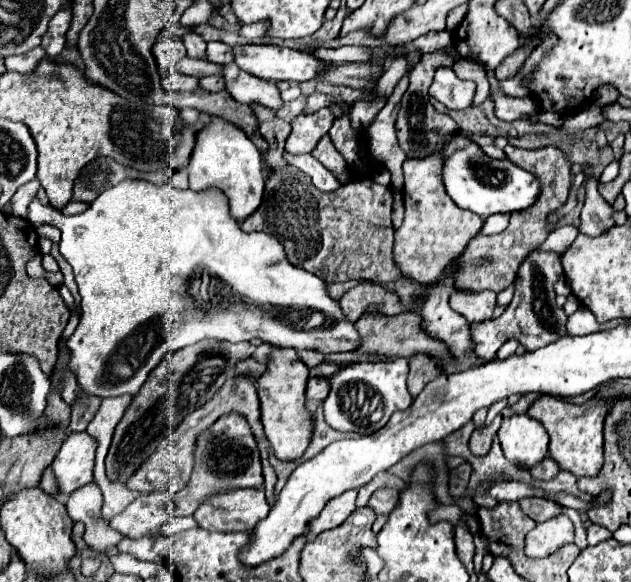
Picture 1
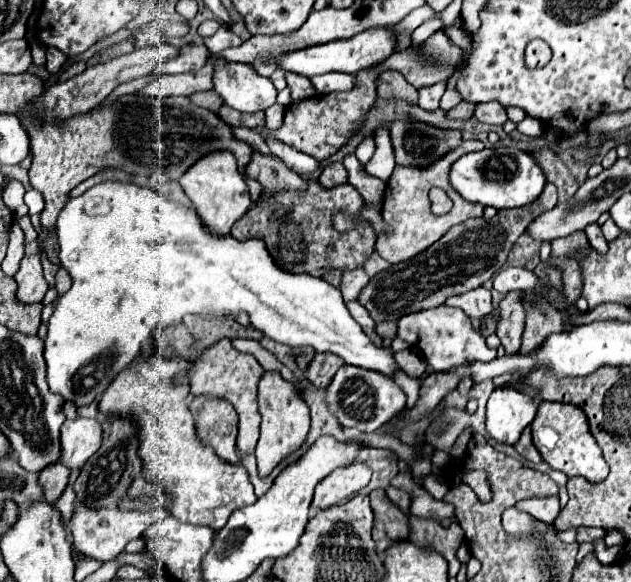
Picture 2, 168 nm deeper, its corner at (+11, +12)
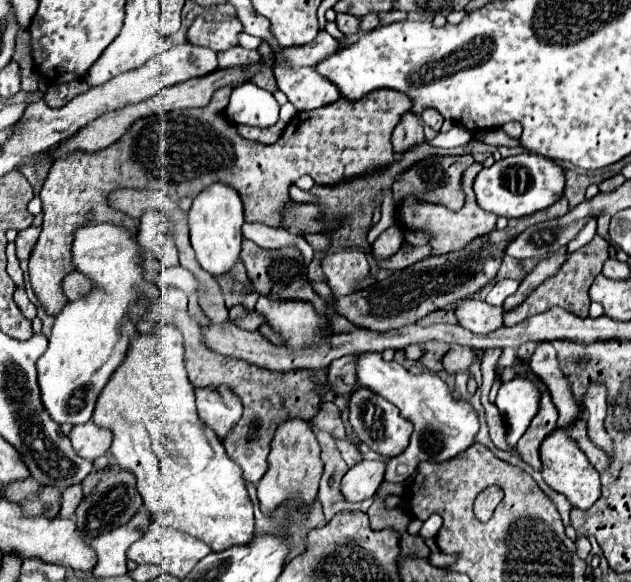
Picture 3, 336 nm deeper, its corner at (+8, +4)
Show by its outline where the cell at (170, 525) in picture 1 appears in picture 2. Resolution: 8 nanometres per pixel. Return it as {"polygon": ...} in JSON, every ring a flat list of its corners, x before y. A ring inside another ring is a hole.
{"polygon":[[75,502,73,516,69,518,69,522,65,526,73,536,73,548,75,550,79,550,81,554,85,554,89,558,107,562,107,560,117,558,123,552,123,548,125,548,125,544,129,540,143,536,143,532,151,524,155,524,157,520,163,520,165,516,169,516,169,512,165,512,165,510,123,512,119,508,89,508,89,506,81,504,81,502]]}

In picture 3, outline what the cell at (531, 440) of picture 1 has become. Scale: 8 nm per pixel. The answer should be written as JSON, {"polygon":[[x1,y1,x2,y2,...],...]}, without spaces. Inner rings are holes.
{"polygon":[[514,376,510,382,502,382,496,406,508,422,508,442,510,446,516,446,532,418,538,414,540,390,534,386,532,380]]}

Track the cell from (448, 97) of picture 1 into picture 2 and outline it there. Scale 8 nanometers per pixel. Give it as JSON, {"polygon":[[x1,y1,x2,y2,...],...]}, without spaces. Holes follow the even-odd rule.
{"polygon":[[445,80,437,82,433,86,427,86,427,88,419,88,419,106,425,108,425,110,439,108,439,100,441,100,441,96,443,96,445,90,447,90]]}

